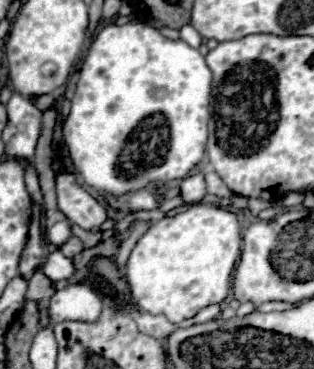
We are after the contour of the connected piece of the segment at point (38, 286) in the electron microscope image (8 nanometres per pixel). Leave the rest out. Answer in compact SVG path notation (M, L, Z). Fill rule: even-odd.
M36 268L30 282L28 282L28 294L30 300L34 300L38 304L38 312L40 312L40 328L50 326L50 316L48 316L48 304L50 298L54 296L54 288L50 278L44 274L42 268Z

